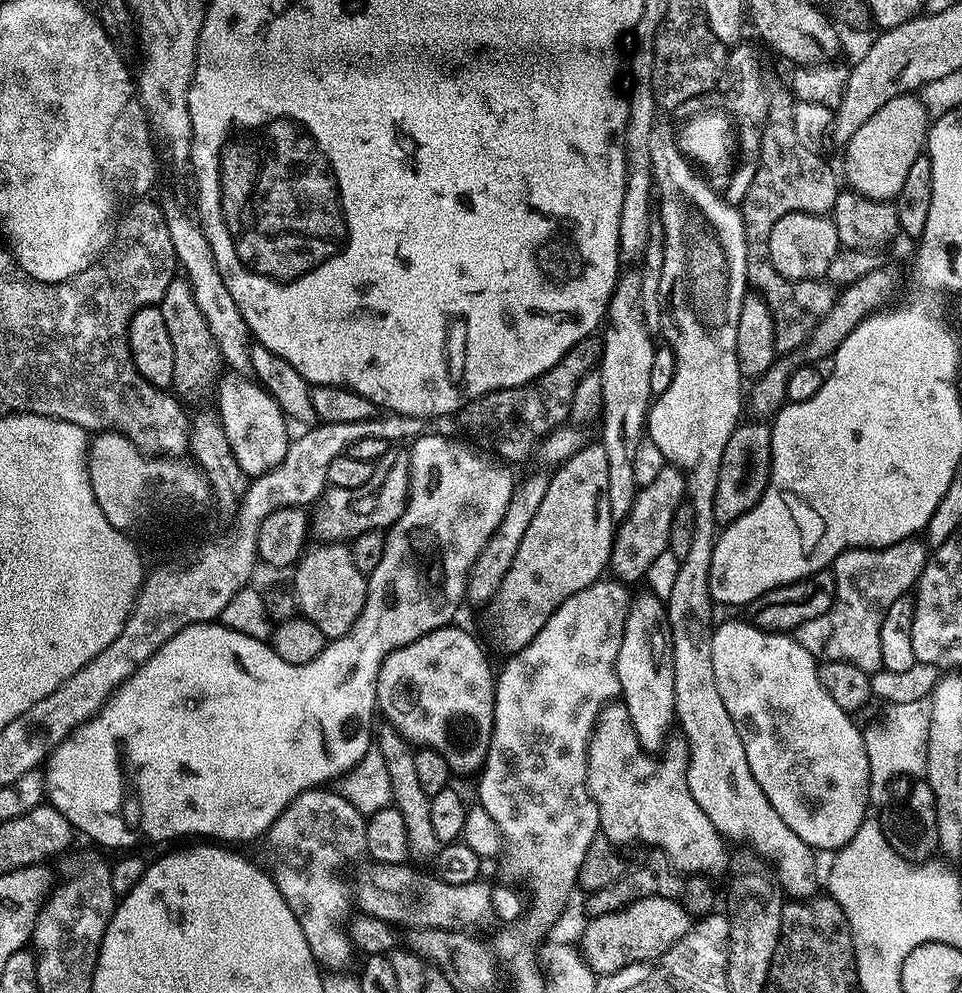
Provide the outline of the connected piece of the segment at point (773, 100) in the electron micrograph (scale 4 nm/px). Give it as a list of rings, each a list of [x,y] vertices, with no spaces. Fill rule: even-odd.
[[[791,91],[772,94],[767,97],[769,114],[761,135],[760,165],[742,203],[748,247],[746,270],[749,289],[764,300],[772,315],[777,353],[792,354],[795,348],[796,351],[803,349],[818,322],[826,318],[832,308],[834,292],[828,286],[797,286],[793,281],[782,278],[782,274],[778,274],[770,262],[770,230],[774,230],[774,222],[778,222],[778,218],[791,212],[805,212],[815,216],[831,213],[838,185],[831,166],[823,160],[825,157],[802,146],[802,138],[798,138],[798,130],[794,130],[797,101]]]

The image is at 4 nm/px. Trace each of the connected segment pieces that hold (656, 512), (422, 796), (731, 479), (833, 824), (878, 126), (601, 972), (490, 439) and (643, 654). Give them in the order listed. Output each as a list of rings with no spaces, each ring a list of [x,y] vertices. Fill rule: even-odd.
[[[665,466],[654,482],[643,485],[634,498],[634,506],[628,515],[619,521],[612,541],[610,572],[619,583],[633,586],[645,579],[658,554],[668,551],[670,522],[674,522],[674,510],[686,500],[684,474],[675,466]]]
[[[384,726],[381,732],[379,729],[376,736],[376,746],[386,760],[388,776],[390,776],[391,782],[393,805],[402,814],[405,823],[409,857],[415,863],[426,861],[429,863],[438,855],[442,845],[431,823],[429,804],[431,797],[428,797],[425,791],[422,790],[422,786],[419,785],[418,774],[415,773],[413,747],[391,726]]]
[[[767,423],[737,424],[726,450],[722,450],[722,466],[718,470],[718,486],[714,494],[714,518],[717,525],[733,524],[762,498],[772,473],[772,430]]]
[[[743,619],[740,620],[728,620],[725,624],[715,625],[710,642],[710,658],[714,662],[714,683],[718,686],[718,695],[730,714],[730,722],[734,722],[738,730],[738,738],[742,738],[742,746],[746,750],[746,762],[750,762],[750,774],[754,774],[754,782],[762,786],[762,794],[766,794],[770,806],[778,810],[778,818],[782,818],[782,822],[786,822],[786,826],[790,826],[790,830],[794,830],[794,834],[798,834],[802,842],[809,844],[813,850],[821,850],[820,848],[839,850],[848,844],[850,838],[854,838],[854,834],[858,834],[858,830],[864,825],[866,819],[864,811],[868,808],[868,796],[870,797],[868,782],[870,762],[866,754],[861,725],[856,725],[850,713],[842,710],[842,706],[836,705],[831,700],[830,694],[822,690],[822,682],[818,682],[817,657],[812,656],[810,650],[802,647],[795,635],[783,632],[764,632],[761,628],[755,628],[753,624]]]
[[[919,95],[890,98],[890,102],[874,110],[874,114],[858,126],[858,134],[854,134],[843,149],[847,187],[867,200],[895,201],[914,158],[925,151],[929,127],[930,117]]]
[[[651,896],[642,898],[614,914],[602,914],[587,921],[580,936],[578,952],[597,977],[609,976],[631,964],[646,964],[657,960],[682,934],[692,927],[693,917],[676,898]]]
[[[596,334],[587,336],[578,341],[554,367],[543,372],[532,383],[523,384],[520,388],[503,388],[497,392],[488,392],[486,395],[478,397],[477,400],[472,400],[458,413],[461,430],[468,432],[469,441],[477,440],[480,444],[488,443],[497,452],[495,455],[501,461],[512,462],[508,460],[526,459],[535,448],[537,451],[541,441],[569,419],[570,402],[574,402],[574,390],[578,390],[578,382],[582,382],[582,378],[586,378],[599,365],[601,351],[601,337]]]
[[[644,590],[628,605],[622,646],[618,646],[616,673],[620,683],[622,703],[630,714],[634,734],[649,754],[657,753],[666,742],[664,738],[676,720],[674,694],[674,658],[668,630],[668,609],[665,601]]]

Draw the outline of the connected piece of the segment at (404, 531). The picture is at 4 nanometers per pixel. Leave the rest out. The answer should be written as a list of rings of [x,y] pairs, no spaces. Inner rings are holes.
[[[421,434],[411,441],[408,454],[408,503],[404,505],[404,512],[398,522],[387,529],[382,562],[378,562],[376,569],[367,577],[366,602],[351,632],[329,639],[318,658],[302,666],[294,666],[290,662],[282,662],[282,658],[278,658],[268,640],[250,638],[219,622],[186,626],[178,634],[174,634],[170,642],[160,647],[131,678],[121,682],[111,698],[97,710],[96,715],[78,726],[49,754],[42,768],[47,803],[57,808],[67,820],[71,820],[73,829],[79,835],[81,832],[82,835],[89,836],[94,843],[101,844],[104,848],[124,848],[120,850],[135,849],[132,848],[135,844],[144,844],[147,840],[152,844],[160,844],[163,840],[176,840],[179,836],[196,836],[192,838],[207,838],[212,842],[256,840],[259,836],[261,839],[282,814],[282,810],[286,810],[288,803],[298,798],[298,794],[327,785],[327,780],[339,781],[355,767],[369,748],[373,747],[372,715],[377,715],[378,712],[376,683],[378,670],[382,670],[382,662],[394,650],[453,623],[452,615],[459,610],[460,603],[465,603],[464,591],[474,562],[478,554],[482,554],[482,546],[486,546],[494,530],[498,530],[498,522],[502,522],[506,506],[510,506],[514,487],[512,472],[508,469],[511,467],[471,452],[463,439],[451,440],[448,436],[428,435]]]

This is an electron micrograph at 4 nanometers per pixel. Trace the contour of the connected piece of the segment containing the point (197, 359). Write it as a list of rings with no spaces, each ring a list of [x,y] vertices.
[[[174,278],[170,286],[166,286],[166,294],[160,299],[158,307],[162,310],[162,319],[166,322],[166,330],[170,330],[170,342],[174,346],[174,382],[172,388],[181,401],[204,400],[216,392],[220,383],[224,359],[220,357],[220,347],[210,334],[210,326],[206,326],[206,318],[202,318],[202,310],[198,310],[198,302],[192,297],[192,288],[187,279]]]

